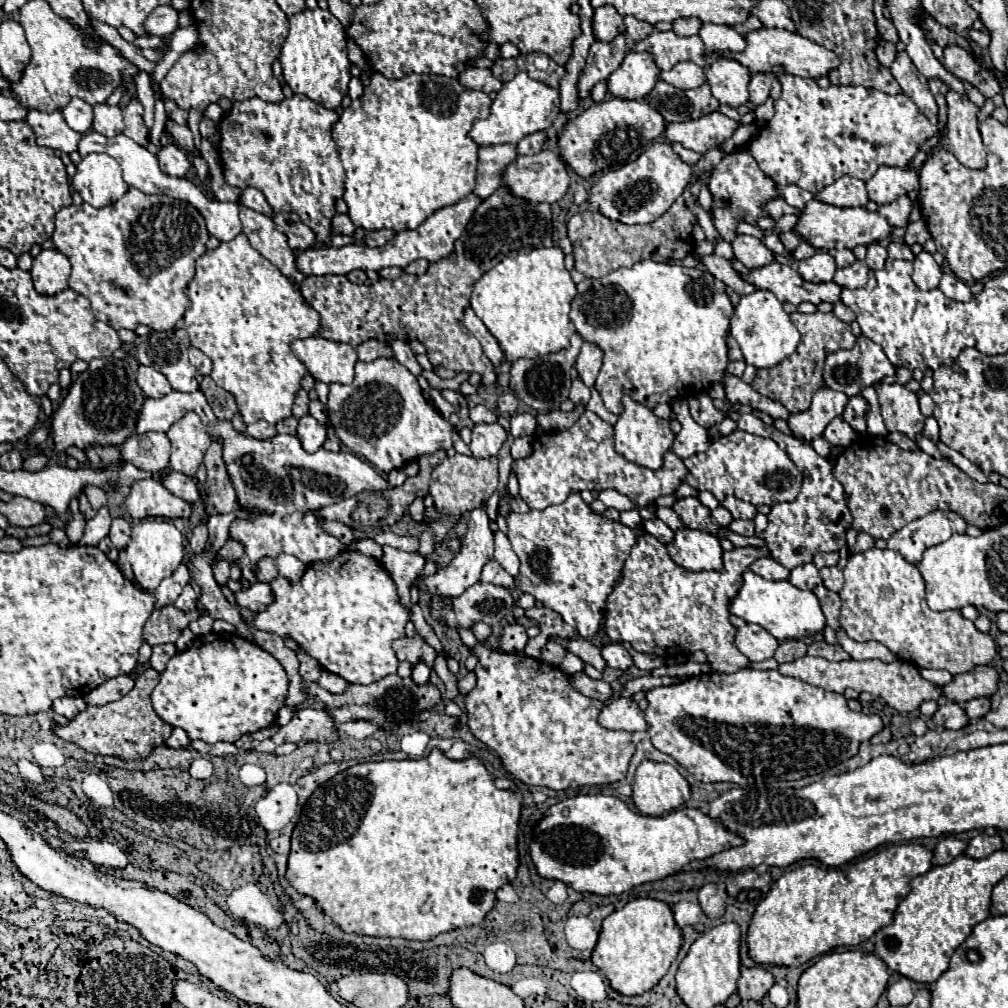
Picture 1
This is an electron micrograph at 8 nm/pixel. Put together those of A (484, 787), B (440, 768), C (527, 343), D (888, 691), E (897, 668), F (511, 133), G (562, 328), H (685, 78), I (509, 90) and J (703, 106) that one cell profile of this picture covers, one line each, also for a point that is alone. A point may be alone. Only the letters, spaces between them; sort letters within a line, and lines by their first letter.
A B
C G
D E
F I
H
J

